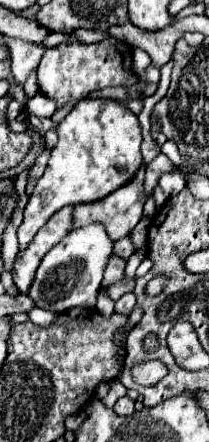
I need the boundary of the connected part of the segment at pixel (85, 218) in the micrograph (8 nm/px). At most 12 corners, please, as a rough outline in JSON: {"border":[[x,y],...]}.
{"border":[[144,169],[102,203],[74,207],[72,229],[102,223],[112,241],[130,235],[146,201]]}

